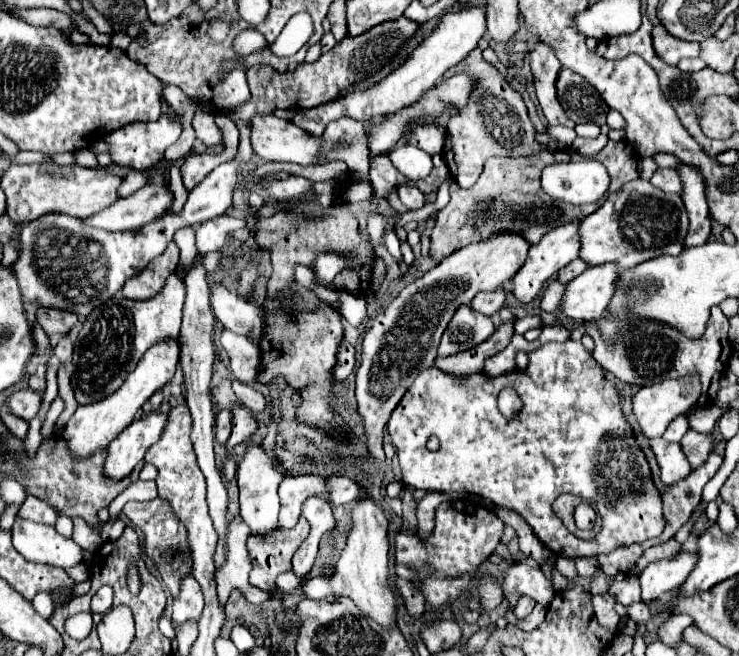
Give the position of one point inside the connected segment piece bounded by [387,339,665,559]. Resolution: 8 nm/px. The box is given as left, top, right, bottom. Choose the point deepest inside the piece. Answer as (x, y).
(571, 436)

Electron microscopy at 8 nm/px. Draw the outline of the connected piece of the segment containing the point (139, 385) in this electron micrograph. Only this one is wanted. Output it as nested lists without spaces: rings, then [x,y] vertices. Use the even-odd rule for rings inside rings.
[[[167,337],[147,349],[147,353],[137,363],[137,369],[127,375],[125,383],[107,399],[91,405],[81,405],[75,415],[69,419],[63,431],[63,439],[69,443],[75,457],[87,457],[97,449],[107,447],[135,417],[137,409],[159,389],[163,389],[175,375],[179,365],[179,337]]]

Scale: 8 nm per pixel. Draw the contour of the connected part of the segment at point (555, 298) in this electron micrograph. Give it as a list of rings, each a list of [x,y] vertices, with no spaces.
[[[551,281],[547,291],[543,293],[543,299],[541,299],[541,309],[547,311],[547,313],[555,313],[555,309],[559,307],[559,303],[563,301],[565,297],[565,285],[559,283],[559,281]]]

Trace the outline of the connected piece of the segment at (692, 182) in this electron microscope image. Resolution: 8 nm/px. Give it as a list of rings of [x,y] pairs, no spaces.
[[[679,163],[677,173],[683,181],[683,203],[689,213],[689,231],[685,239],[685,247],[703,245],[711,237],[711,217],[709,217],[709,205],[705,199],[705,181],[693,165]]]

